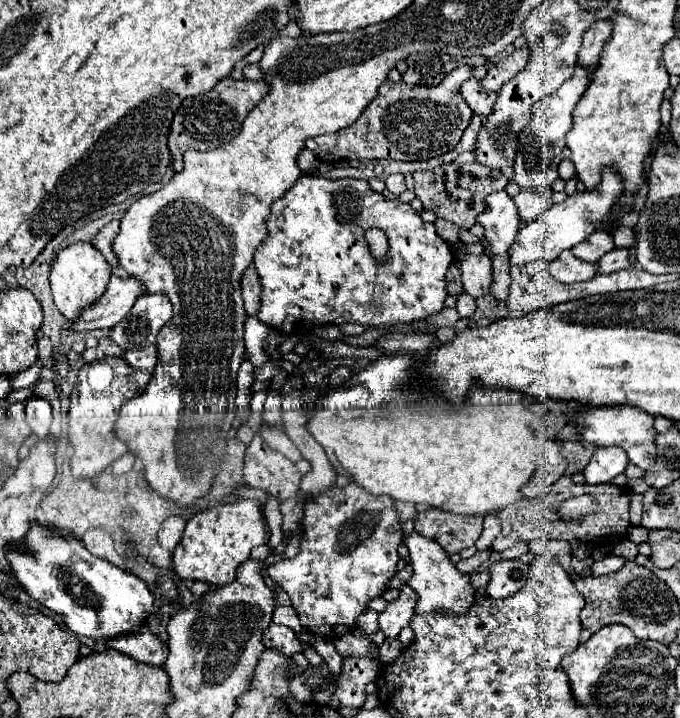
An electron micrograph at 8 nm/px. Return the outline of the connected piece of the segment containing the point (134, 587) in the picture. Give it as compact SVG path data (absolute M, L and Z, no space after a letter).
M32 522L30 532L18 542L18 550L16 546L6 548L6 558L20 586L42 606L64 616L66 626L78 636L106 640L128 634L156 610L152 606L154 596L148 592L144 580L90 554L82 540L62 536L56 528Z

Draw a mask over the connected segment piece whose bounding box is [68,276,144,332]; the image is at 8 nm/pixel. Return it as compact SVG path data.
M112 276L108 282L108 288L92 308L84 308L76 320L68 322L68 330L76 332L88 332L88 330L100 330L100 328L112 328L118 324L134 306L136 298L144 294L144 286L136 278L116 278Z

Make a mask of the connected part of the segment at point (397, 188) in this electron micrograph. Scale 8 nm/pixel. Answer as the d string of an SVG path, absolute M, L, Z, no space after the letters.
M392 174L386 178L386 188L394 194L402 194L406 190L406 184L404 184L404 176L402 174Z

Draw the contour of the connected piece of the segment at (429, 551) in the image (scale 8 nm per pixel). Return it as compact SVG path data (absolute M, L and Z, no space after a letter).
M416 532L402 534L402 542L410 550L410 562L414 568L414 578L410 578L408 584L420 596L416 612L466 612L474 602L474 588L470 586L470 578L450 562L448 554L444 554L444 548L438 548L434 540L428 540L426 536L420 536Z

